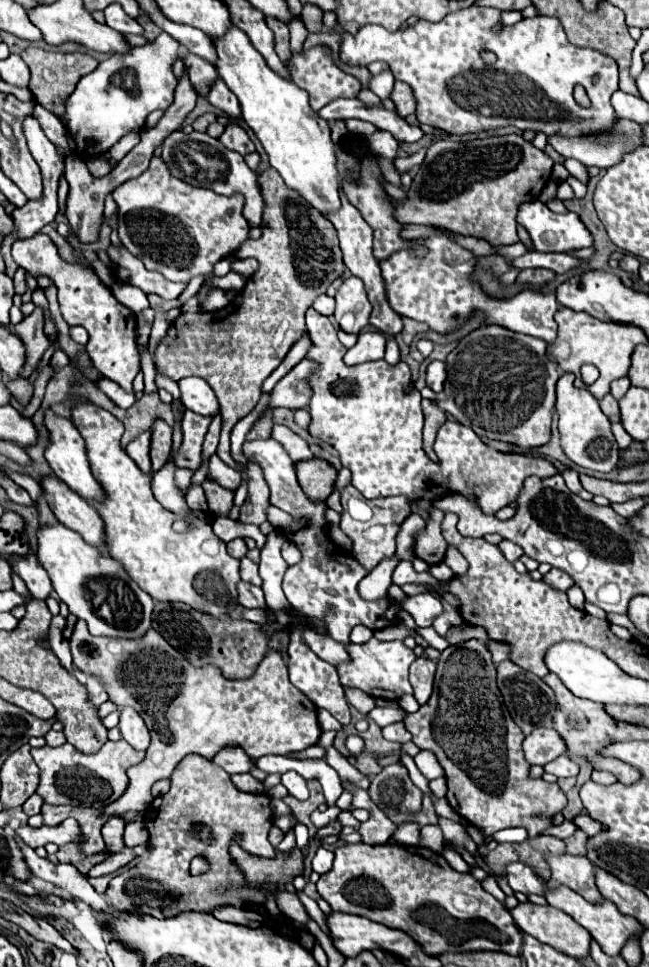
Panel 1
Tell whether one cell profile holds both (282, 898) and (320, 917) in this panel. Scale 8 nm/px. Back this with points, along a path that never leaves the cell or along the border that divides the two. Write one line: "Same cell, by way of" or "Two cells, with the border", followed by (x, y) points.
Two cells, with the border (296, 893), (300, 898), (300, 901), (303, 903), (303, 905), (305, 905), (305, 908), (307, 909), (307, 912), (309, 913), (312, 919)

